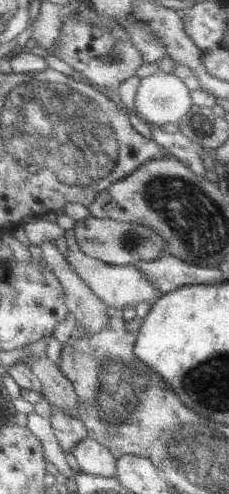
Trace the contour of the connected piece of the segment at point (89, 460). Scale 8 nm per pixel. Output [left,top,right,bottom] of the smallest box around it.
[74,437,119,477]

